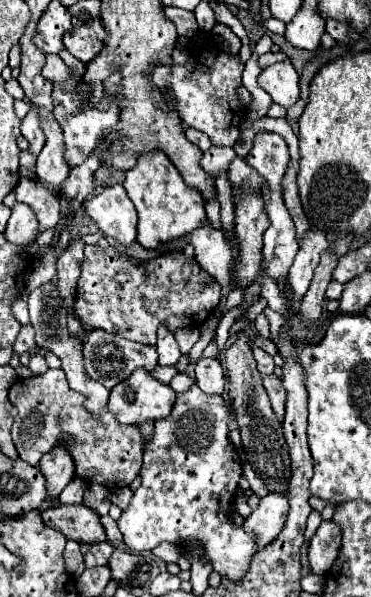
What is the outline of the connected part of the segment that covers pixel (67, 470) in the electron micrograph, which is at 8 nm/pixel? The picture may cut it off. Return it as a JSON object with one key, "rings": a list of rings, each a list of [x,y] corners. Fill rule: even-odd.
{"rings":[[[56,444],[52,452],[42,456],[40,470],[44,470],[44,476],[48,478],[48,500],[58,496],[64,486],[74,478],[76,466],[72,454],[68,454],[66,444]]]}

